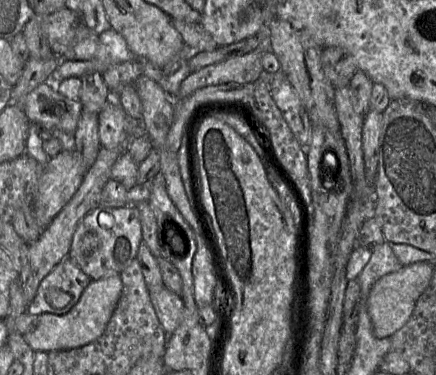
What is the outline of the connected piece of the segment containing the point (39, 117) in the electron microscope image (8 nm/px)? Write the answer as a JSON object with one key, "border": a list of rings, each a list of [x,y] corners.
{"border":[[[43,82],[27,95],[22,108],[31,123],[40,124],[49,130],[57,128],[74,134],[83,105],[79,99],[59,93],[53,83]]]}

